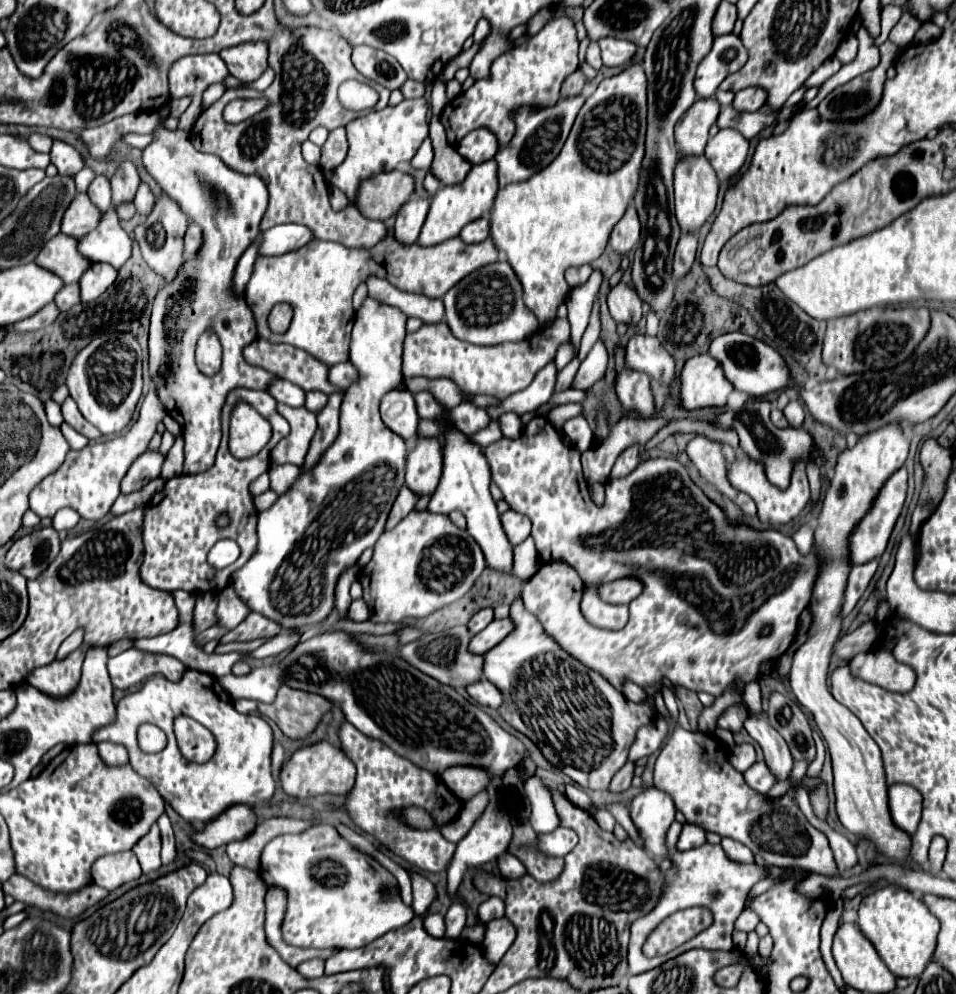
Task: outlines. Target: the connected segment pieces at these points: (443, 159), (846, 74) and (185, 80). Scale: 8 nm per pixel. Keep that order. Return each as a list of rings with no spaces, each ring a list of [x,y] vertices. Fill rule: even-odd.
[[[431,116],[429,120],[429,136],[433,142],[433,150],[435,150],[435,158],[431,164],[431,172],[447,186],[447,184],[459,184],[467,178],[471,164],[459,154],[455,152],[455,148],[447,142],[445,134],[441,132],[441,122],[439,116]]]
[[[861,28],[859,34],[857,34],[859,52],[857,52],[855,60],[849,62],[849,64],[845,64],[845,66],[841,66],[841,70],[839,70],[835,76],[831,76],[831,78],[821,86],[819,94],[817,94],[812,101],[807,103],[803,107],[803,110],[816,108],[819,105],[819,102],[821,102],[835,86],[841,86],[841,84],[853,80],[855,76],[873,70],[873,68],[879,64],[879,60],[881,60],[881,58],[879,58],[879,50],[873,46],[873,38],[869,40],[867,36],[869,36],[869,34],[865,32],[865,28]]]
[[[193,54],[173,62],[168,74],[171,98],[193,96],[193,104],[179,118],[178,129],[192,129],[201,114],[203,90],[213,82],[223,82],[227,74],[227,66],[219,54]]]

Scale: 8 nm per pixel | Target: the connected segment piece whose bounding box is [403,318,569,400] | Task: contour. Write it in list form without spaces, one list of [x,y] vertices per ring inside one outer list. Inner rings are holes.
[[[557,318],[551,326],[541,326],[541,330],[537,330],[531,338],[521,340],[521,342],[507,342],[507,344],[499,344],[499,346],[475,346],[475,344],[467,344],[463,340],[457,340],[449,326],[445,322],[439,324],[425,324],[423,328],[419,328],[413,334],[407,334],[405,338],[405,346],[403,346],[403,376],[425,376],[425,378],[451,378],[463,392],[467,394],[489,394],[495,396],[499,400],[505,400],[507,396],[527,388],[531,384],[531,380],[535,378],[535,374],[549,362],[555,358],[555,352],[559,348],[559,344],[569,340],[569,320]]]

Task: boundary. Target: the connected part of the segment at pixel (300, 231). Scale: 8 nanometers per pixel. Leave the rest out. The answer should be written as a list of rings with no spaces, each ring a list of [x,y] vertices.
[[[299,224],[273,226],[267,232],[261,232],[259,254],[269,254],[269,256],[285,254],[303,248],[311,240],[315,240],[315,236],[311,234],[311,230],[307,230],[307,226],[299,226]]]

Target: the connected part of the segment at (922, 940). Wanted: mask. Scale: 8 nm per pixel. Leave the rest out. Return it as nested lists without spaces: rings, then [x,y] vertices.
[[[885,886],[875,890],[873,894],[863,896],[859,904],[857,924],[895,976],[905,978],[919,976],[935,952],[939,920],[929,912],[929,908],[921,898],[913,896],[905,888]]]

